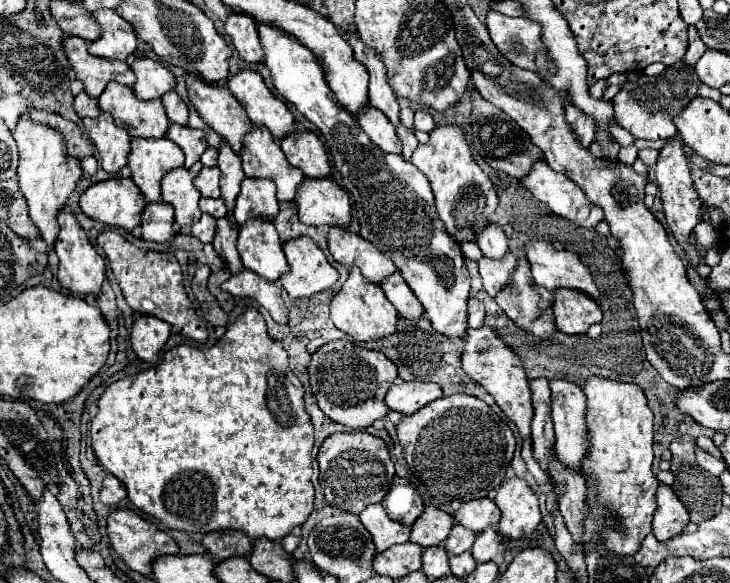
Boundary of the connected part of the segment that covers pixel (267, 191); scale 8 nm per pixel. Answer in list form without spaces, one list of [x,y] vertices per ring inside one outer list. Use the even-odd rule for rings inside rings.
[[[245,178],[235,204],[235,220],[243,224],[247,218],[275,220],[279,202],[275,198],[275,184],[257,178]]]

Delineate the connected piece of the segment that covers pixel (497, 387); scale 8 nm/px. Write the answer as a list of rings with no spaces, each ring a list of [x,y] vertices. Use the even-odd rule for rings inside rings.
[[[483,326],[477,330],[467,330],[465,336],[465,352],[461,356],[463,370],[479,382],[495,400],[495,404],[505,412],[505,416],[519,428],[519,434],[525,438],[531,434],[531,418],[533,418],[533,406],[531,406],[531,388],[529,380],[525,376],[525,370],[521,366],[519,356],[503,342],[497,332],[491,326]]]

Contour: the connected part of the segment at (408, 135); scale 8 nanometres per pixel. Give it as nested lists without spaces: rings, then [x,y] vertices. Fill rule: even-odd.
[[[399,124],[399,128],[397,128],[397,136],[399,136],[399,140],[403,142],[403,158],[409,160],[411,154],[413,154],[413,148],[419,146],[419,142],[417,142],[415,134],[413,134],[409,128],[405,128],[403,124]]]

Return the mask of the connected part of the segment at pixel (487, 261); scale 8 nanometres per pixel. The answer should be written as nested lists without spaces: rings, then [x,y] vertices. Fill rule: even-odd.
[[[507,252],[503,258],[495,260],[495,258],[481,258],[479,262],[479,274],[483,278],[483,288],[489,296],[495,296],[505,282],[509,280],[515,264],[517,264],[517,256],[513,252]]]

